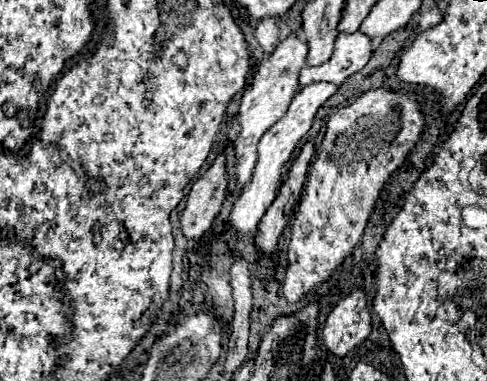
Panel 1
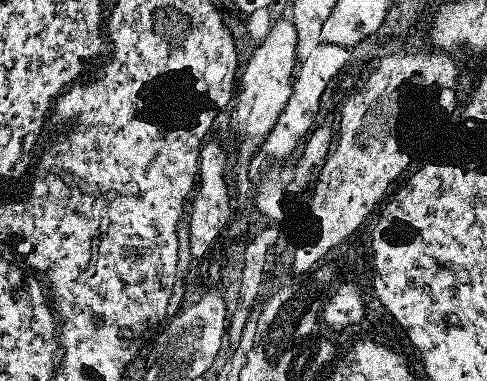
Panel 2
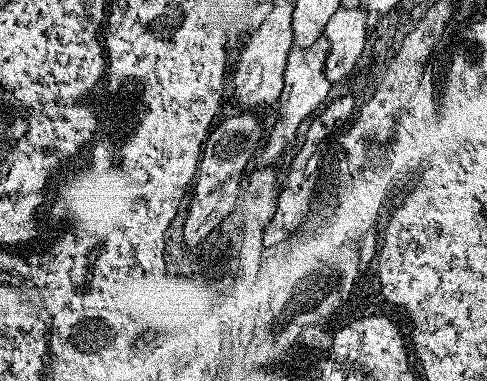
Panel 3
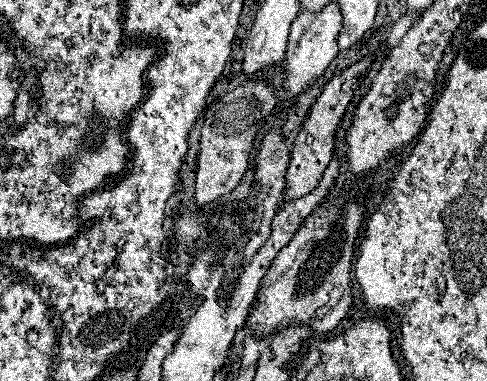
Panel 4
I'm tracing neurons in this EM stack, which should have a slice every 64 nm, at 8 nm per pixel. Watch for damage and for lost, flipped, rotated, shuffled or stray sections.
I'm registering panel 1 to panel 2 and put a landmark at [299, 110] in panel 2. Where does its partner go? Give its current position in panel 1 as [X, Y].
[293, 121]

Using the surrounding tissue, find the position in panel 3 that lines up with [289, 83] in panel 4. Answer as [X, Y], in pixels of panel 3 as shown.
[290, 106]

